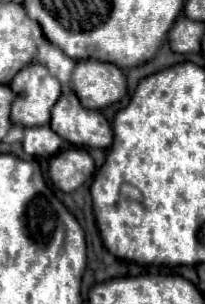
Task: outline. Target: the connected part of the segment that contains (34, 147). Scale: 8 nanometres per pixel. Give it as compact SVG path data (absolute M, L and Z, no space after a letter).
M50 126L24 128L24 152L30 156L54 156L62 146L62 138Z

